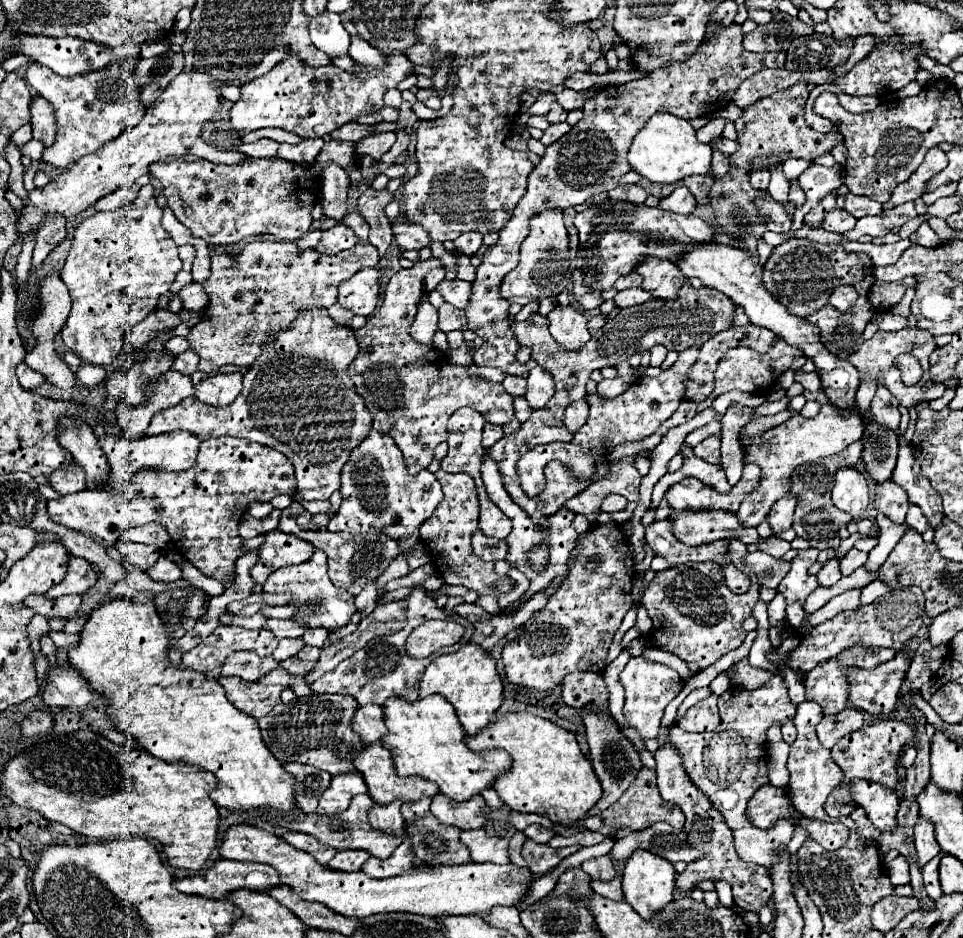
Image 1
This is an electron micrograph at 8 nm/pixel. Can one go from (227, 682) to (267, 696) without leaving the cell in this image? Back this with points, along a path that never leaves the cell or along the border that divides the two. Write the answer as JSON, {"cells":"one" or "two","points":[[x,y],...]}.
{"cells":"one","points":[[247,691]]}

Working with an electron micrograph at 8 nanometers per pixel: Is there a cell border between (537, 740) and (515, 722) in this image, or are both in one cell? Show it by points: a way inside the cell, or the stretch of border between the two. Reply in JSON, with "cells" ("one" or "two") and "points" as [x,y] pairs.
{"cells":"one","points":[[527,735]]}

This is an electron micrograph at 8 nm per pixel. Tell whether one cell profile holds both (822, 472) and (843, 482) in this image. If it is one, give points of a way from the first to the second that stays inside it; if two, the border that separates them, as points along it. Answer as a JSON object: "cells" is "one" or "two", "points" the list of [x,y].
{"cells":"two","points":[[854,467],[841,466],[836,471],[836,474],[833,474],[831,494],[832,503],[838,509],[848,512],[854,519]]}

